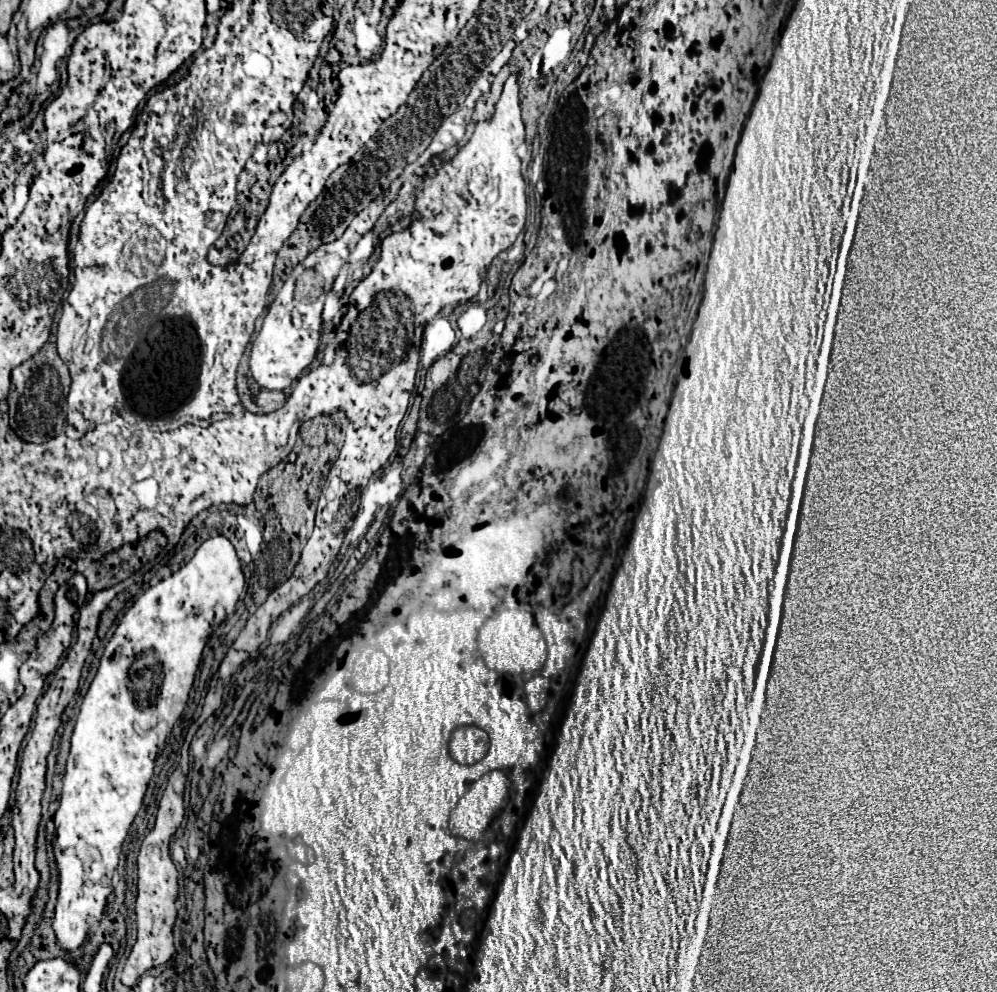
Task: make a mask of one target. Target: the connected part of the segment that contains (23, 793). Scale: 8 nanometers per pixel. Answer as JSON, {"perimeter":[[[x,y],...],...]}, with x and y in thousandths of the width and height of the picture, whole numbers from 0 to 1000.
{"perimeter":[[[116,590],[116,592],[110,592],[110,594],[104,594],[104,596],[98,596],[92,606],[88,610],[84,610],[80,614],[80,624],[78,624],[78,646],[74,652],[70,652],[62,672],[56,676],[48,697],[44,699],[42,707],[38,709],[38,717],[36,717],[36,725],[34,725],[34,737],[24,753],[24,759],[22,759],[22,771],[20,771],[20,785],[18,785],[18,793],[16,793],[16,811],[12,814],[12,820],[14,820],[14,826],[12,826],[12,832],[14,832],[14,840],[16,840],[16,854],[14,854],[14,880],[16,880],[16,872],[24,868],[24,856],[36,856],[36,844],[38,844],[38,834],[40,834],[40,824],[42,824],[42,799],[44,799],[44,781],[46,781],[46,763],[52,755],[52,747],[54,747],[54,741],[56,741],[56,735],[60,733],[60,725],[62,725],[62,719],[66,715],[66,711],[70,709],[70,705],[74,703],[76,695],[78,695],[78,689],[80,689],[80,678],[82,678],[82,672],[84,672],[84,664],[88,662],[90,658],[90,652],[92,652],[92,646],[96,642],[96,636],[98,636],[98,626],[100,626],[100,618],[108,612],[108,608],[122,596],[122,590]]]}

